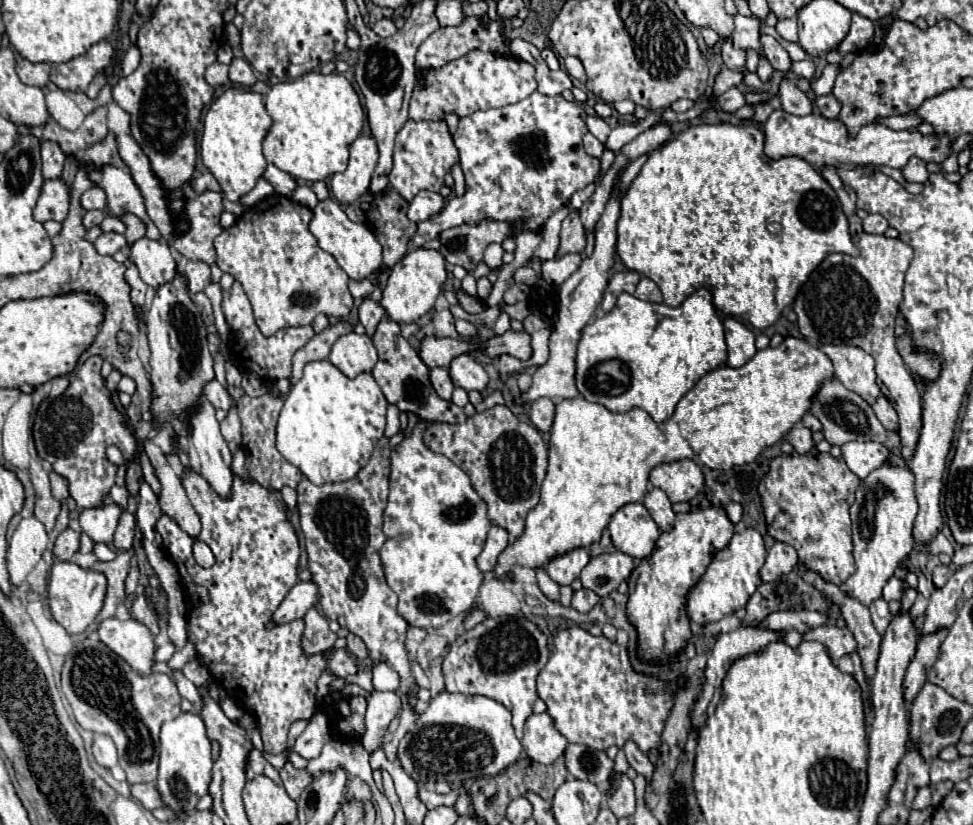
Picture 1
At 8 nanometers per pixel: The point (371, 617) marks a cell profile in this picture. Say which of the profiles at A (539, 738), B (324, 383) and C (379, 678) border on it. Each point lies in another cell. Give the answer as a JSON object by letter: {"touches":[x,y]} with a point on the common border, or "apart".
{"A":"apart","B":{"touches":[349,478]},"C":{"touches":[391,669]}}

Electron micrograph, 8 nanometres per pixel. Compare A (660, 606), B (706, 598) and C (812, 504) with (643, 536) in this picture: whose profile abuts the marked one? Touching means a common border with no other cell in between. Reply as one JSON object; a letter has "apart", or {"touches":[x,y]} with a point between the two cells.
{"A":{"touches":[652,549]},"B":"apart","C":"apart"}

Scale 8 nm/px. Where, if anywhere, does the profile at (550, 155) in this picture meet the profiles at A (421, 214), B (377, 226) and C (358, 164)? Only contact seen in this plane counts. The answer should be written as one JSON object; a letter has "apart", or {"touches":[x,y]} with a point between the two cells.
{"A":{"touches":[433,214]},"B":{"touches":[412,235]},"C":"apart"}

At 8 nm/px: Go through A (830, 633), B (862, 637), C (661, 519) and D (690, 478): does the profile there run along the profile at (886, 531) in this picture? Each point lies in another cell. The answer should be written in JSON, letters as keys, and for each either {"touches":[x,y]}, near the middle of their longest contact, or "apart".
{"A":"apart","B":{"touches":[851,596]},"C":"apart","D":"apart"}

